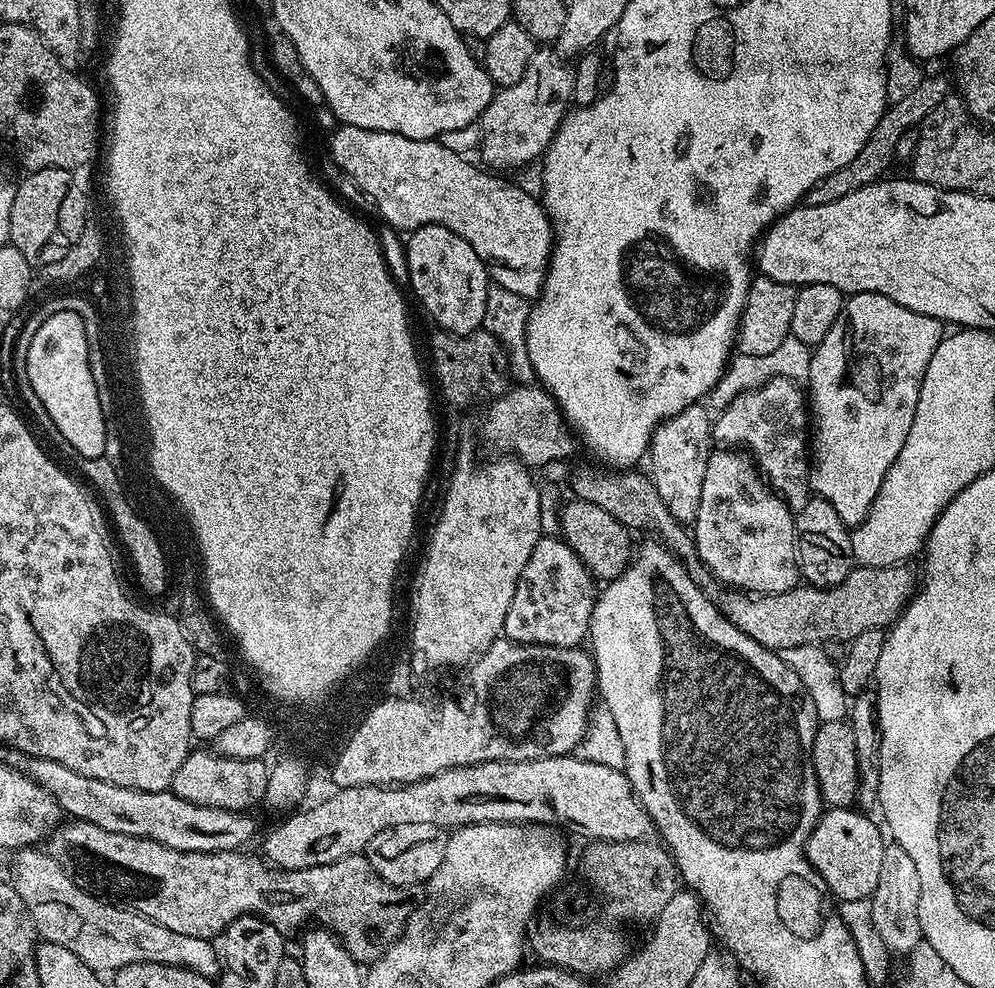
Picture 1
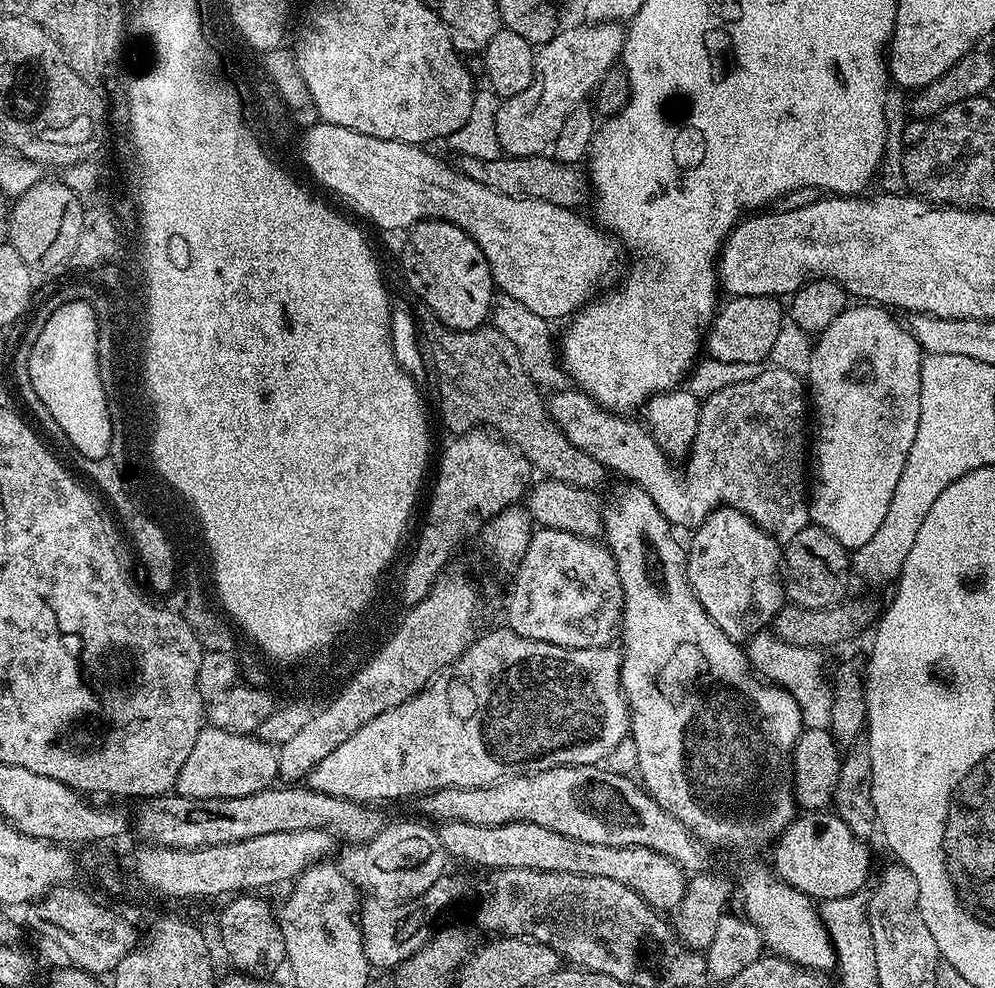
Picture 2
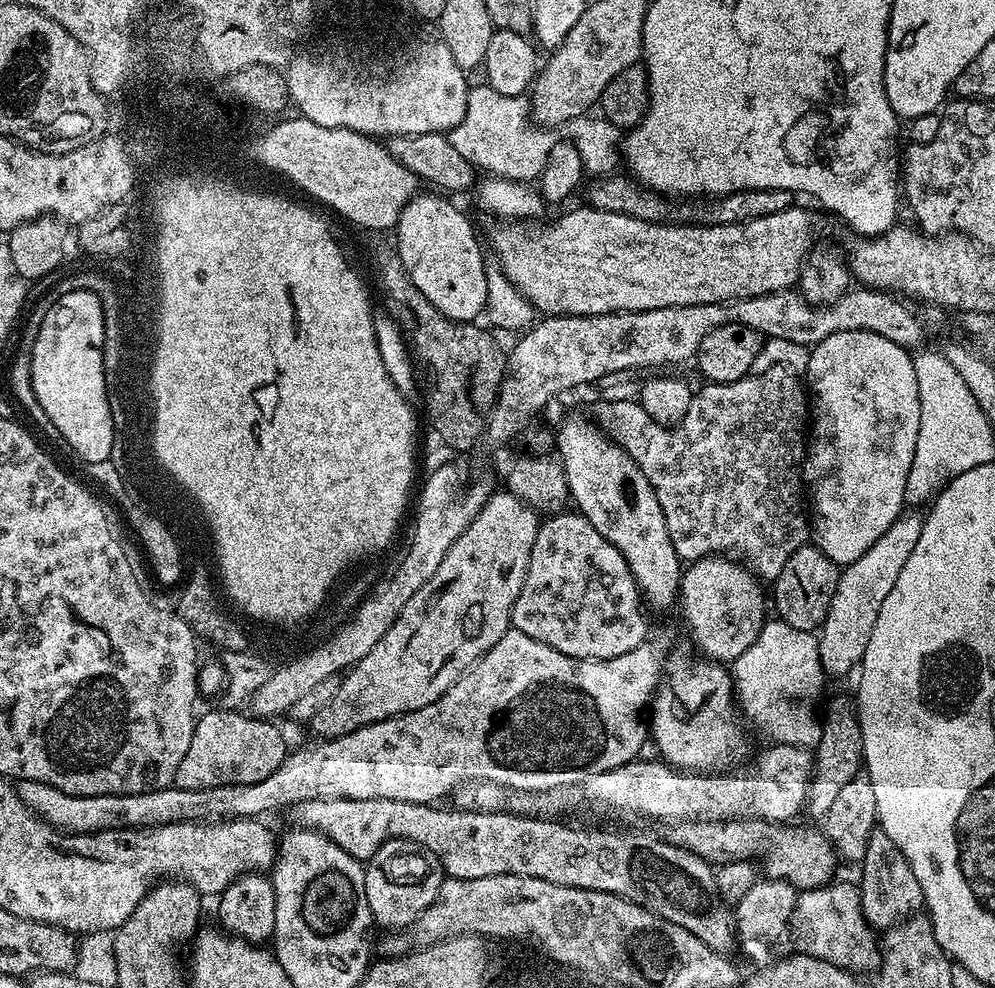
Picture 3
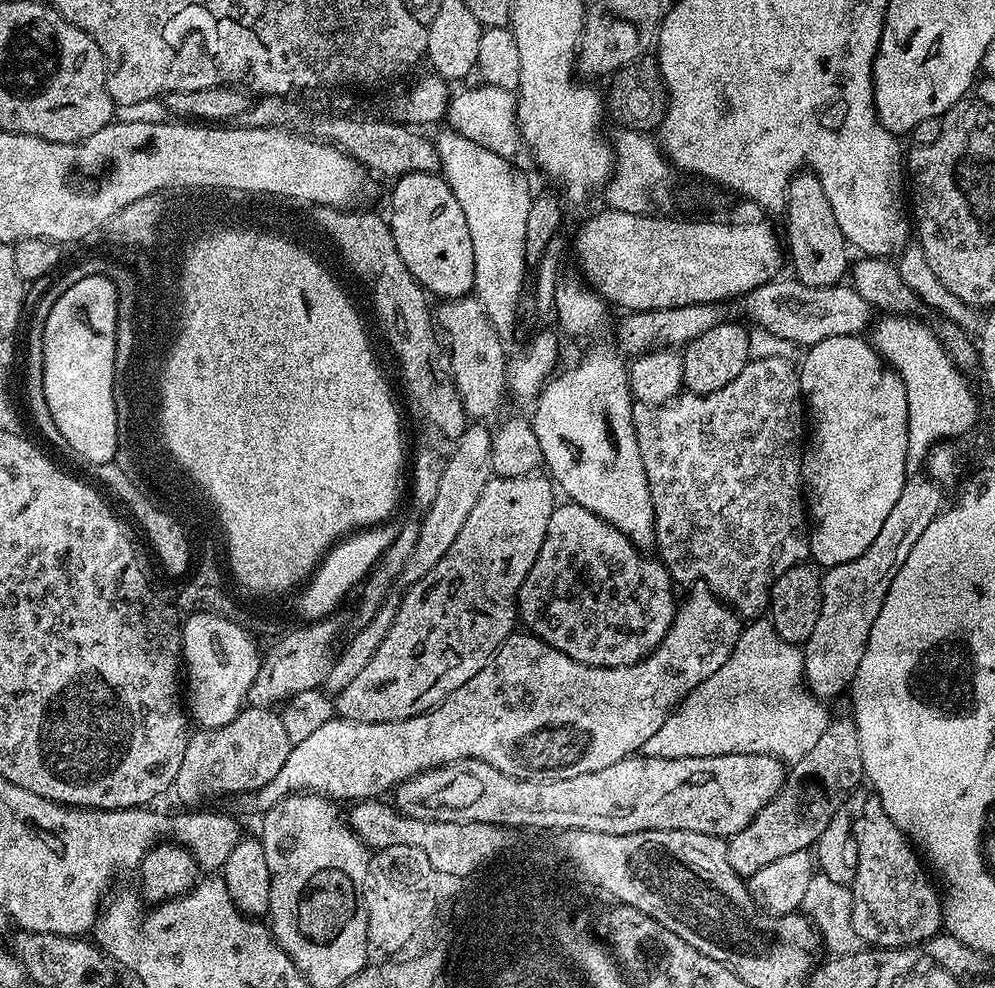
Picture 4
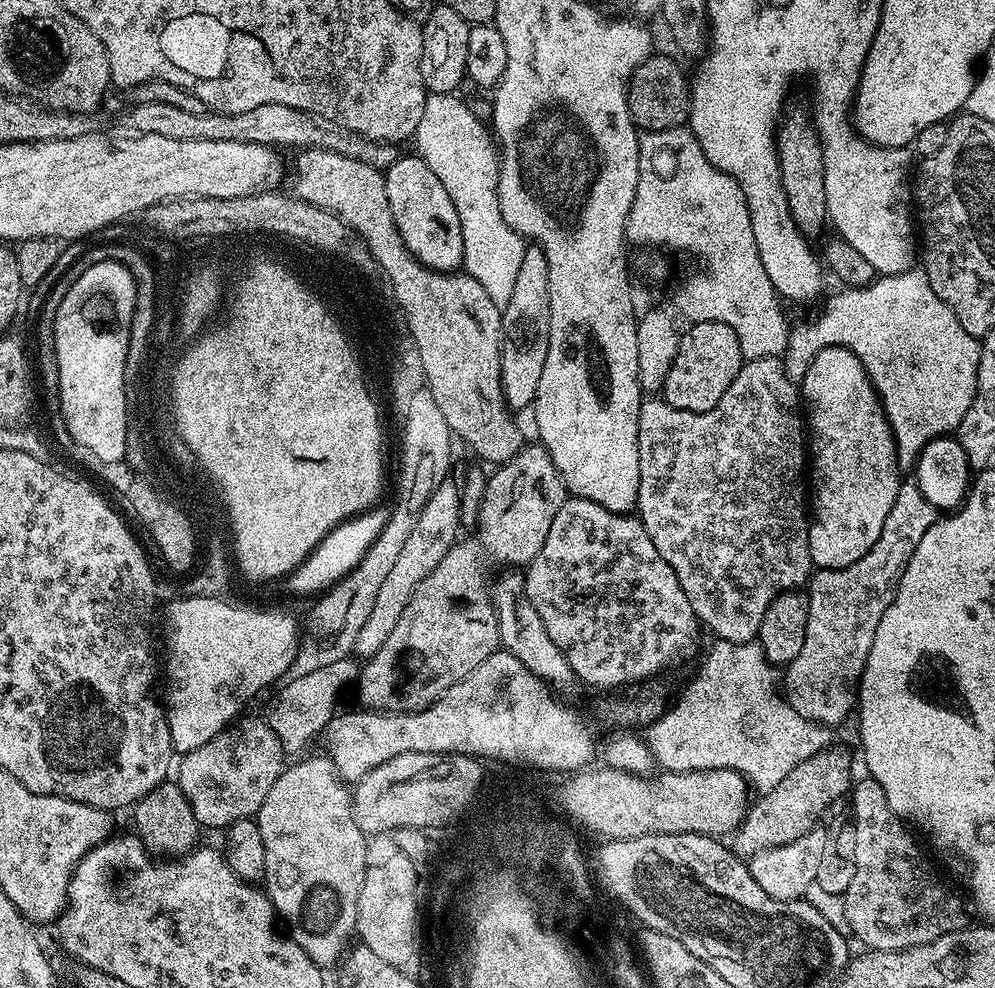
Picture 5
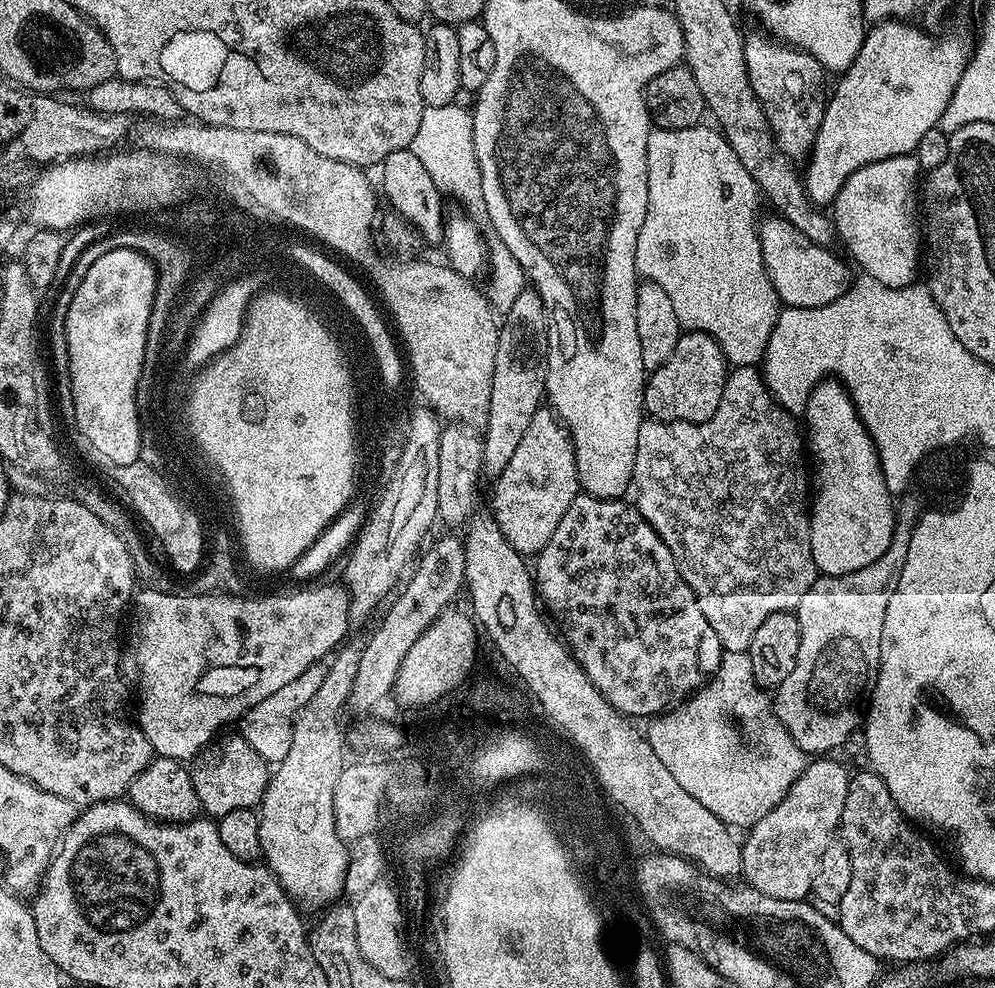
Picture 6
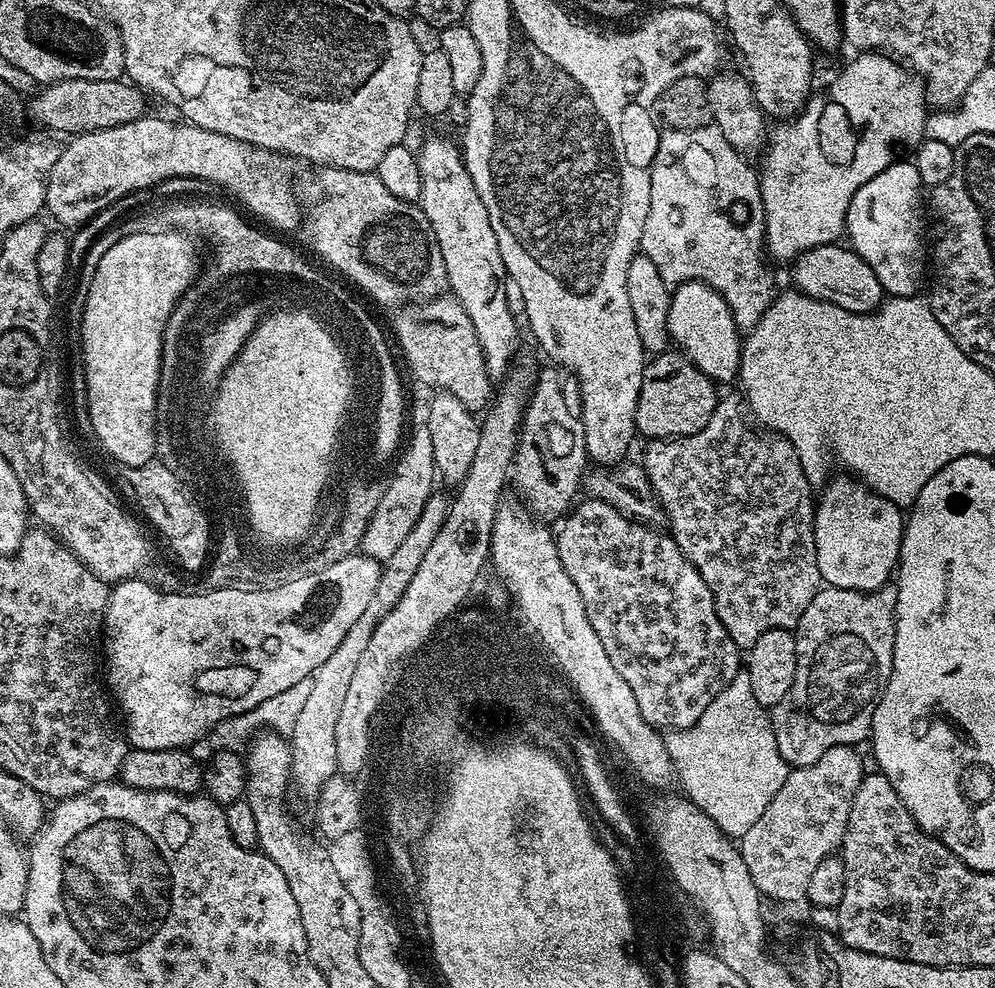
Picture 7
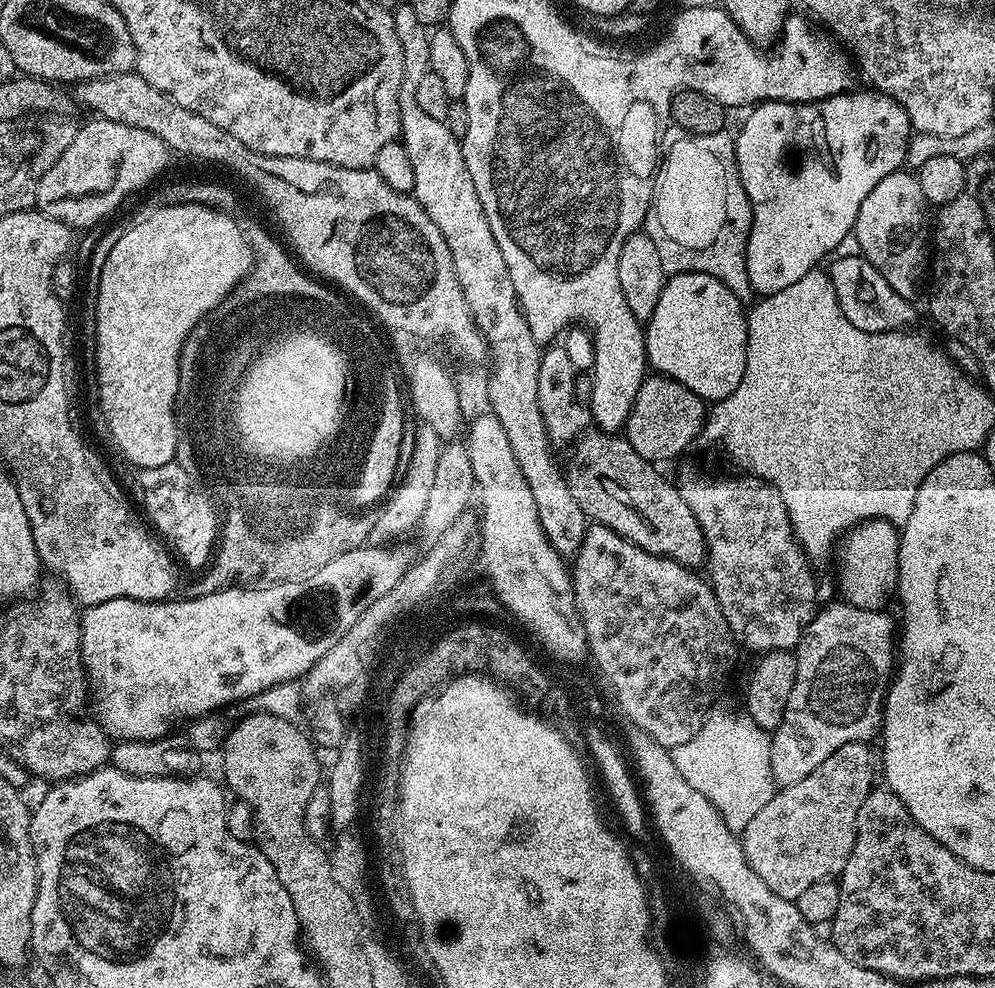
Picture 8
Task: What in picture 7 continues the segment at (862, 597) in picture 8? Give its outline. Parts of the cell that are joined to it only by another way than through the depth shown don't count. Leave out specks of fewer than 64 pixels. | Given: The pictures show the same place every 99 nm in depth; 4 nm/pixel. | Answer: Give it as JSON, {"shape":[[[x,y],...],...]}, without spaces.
{"shape":[[[848,478],[852,480],[835,480],[829,479],[823,485],[822,491],[819,493],[818,503],[814,508],[812,521],[814,522],[814,550],[818,558],[818,570],[820,571],[821,581],[827,587],[841,588],[842,590],[854,590],[855,592],[876,592],[879,588],[883,588],[885,584],[893,579],[894,573],[897,571],[900,563],[900,547],[902,546],[902,538],[904,537],[904,526],[906,523],[905,513],[894,502],[890,502],[885,496],[880,496],[872,491],[867,484],[856,478]]]}

